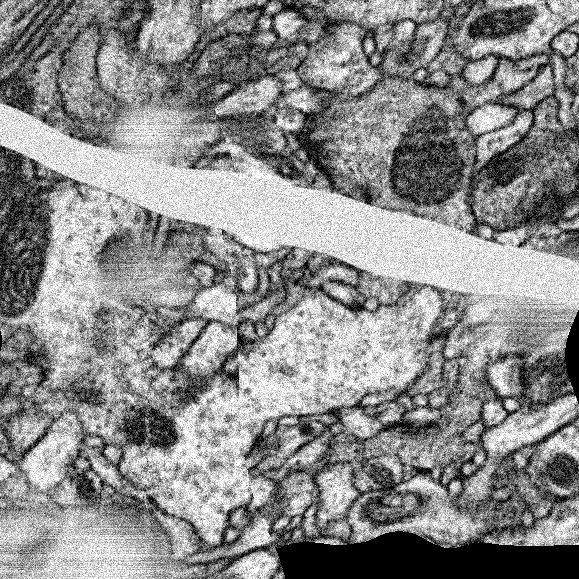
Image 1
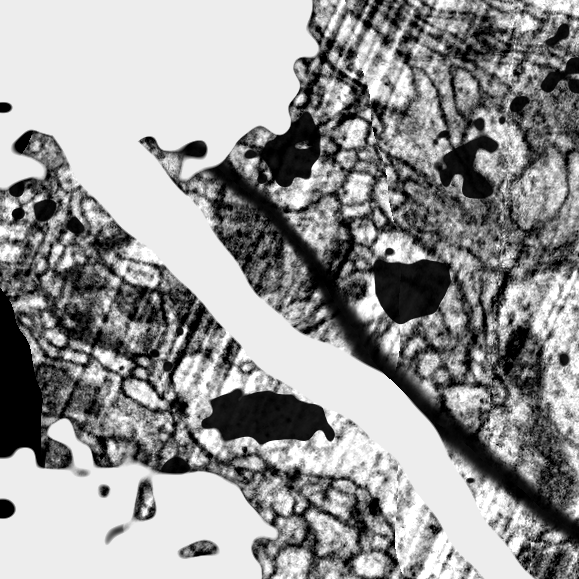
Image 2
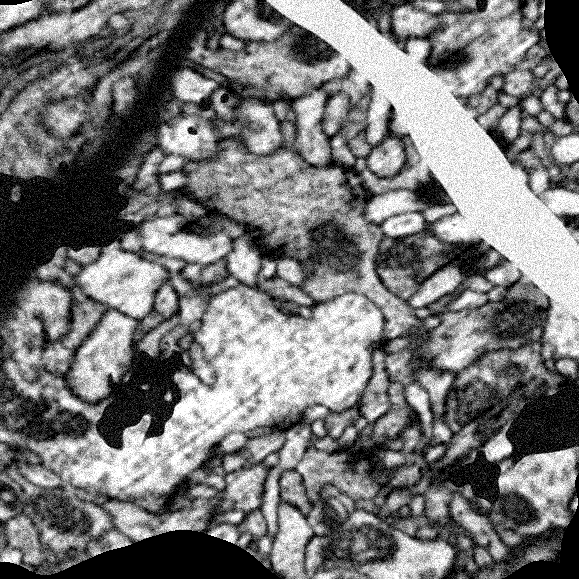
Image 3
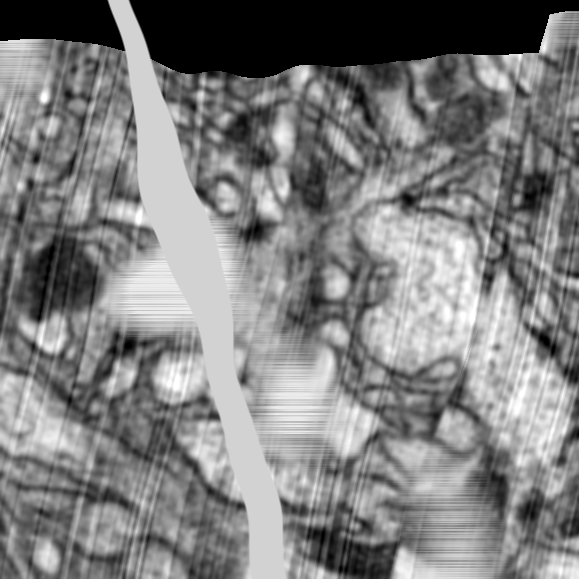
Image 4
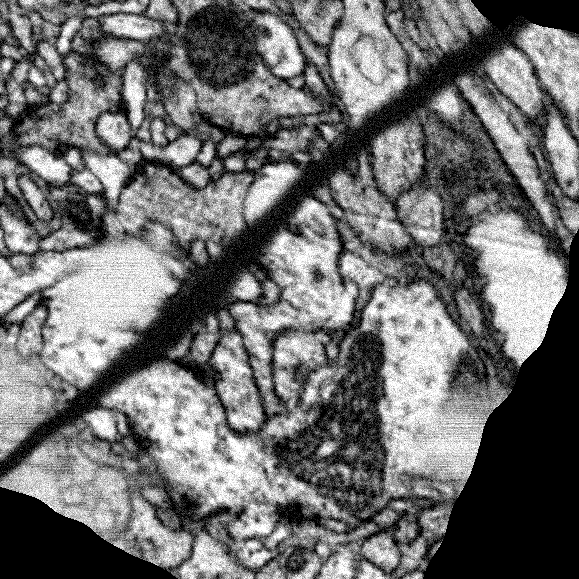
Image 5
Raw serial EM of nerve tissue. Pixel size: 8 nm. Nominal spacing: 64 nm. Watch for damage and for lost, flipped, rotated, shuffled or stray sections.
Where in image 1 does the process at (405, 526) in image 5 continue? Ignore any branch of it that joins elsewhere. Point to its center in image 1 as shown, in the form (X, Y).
(9, 404)

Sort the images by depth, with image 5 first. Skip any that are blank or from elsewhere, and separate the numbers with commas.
5, 4, 3, 2, 1

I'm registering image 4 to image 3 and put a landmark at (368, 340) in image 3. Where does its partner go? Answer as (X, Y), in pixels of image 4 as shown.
(401, 214)

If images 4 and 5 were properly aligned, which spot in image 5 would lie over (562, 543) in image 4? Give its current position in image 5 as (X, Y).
(317, 555)

